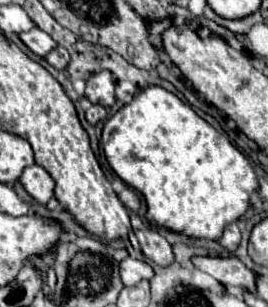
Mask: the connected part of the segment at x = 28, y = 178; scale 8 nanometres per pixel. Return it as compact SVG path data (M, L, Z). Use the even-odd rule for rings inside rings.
M32 164L28 168L24 168L20 182L24 186L24 190L38 202L38 204L46 204L52 194L54 194L54 180L52 176L38 164Z

